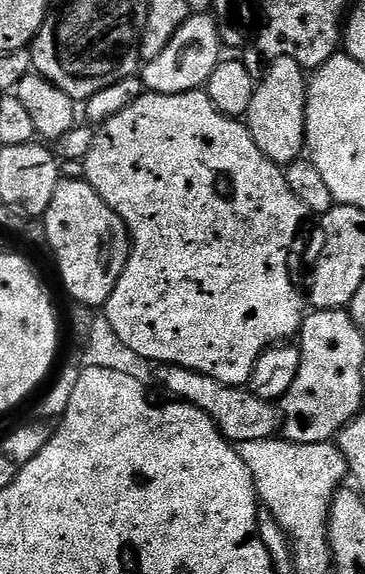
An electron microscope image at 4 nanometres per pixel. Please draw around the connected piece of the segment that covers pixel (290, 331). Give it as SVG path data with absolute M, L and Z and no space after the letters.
M194 91L183 94L157 94L153 92L142 92L139 99L135 99L135 103L131 103L131 107L127 107L127 111L119 111L119 115L115 115L111 120L105 122L93 134L93 142L91 143L91 151L87 151L84 160L85 164L85 180L89 182L89 186L105 200L108 205L113 208L114 213L118 213L121 217L122 226L133 236L133 250L129 253L129 262L124 262L121 278L115 283L115 291L111 291L111 295L103 306L105 317L111 323L111 327L115 331L115 335L119 335L119 339L127 347L131 347L131 351L135 351L135 355L139 355L144 361L150 363L160 363L161 365L178 365L184 369L190 369L196 373L207 375L211 379L215 379L224 385L234 387L248 386L255 363L266 349L278 344L288 342L290 339L296 338L301 331L301 325L305 322L307 316L307 301L299 290L293 286L293 277L289 274L289 248L297 241L297 232L301 229L301 224L307 218L307 210L303 203L299 203L299 199L295 199L295 191L291 191L291 187L287 187L287 179L283 172L282 166L276 165L270 157L263 155L263 151L259 151L259 147L255 143L255 139L249 134L248 124L242 123L236 117L228 117L226 113L221 113L215 107L215 103L211 103L208 92Z

